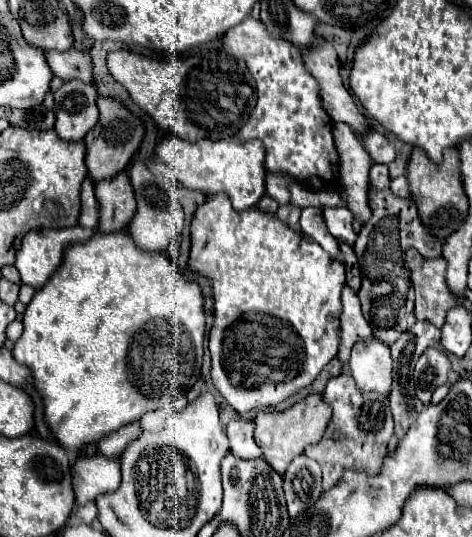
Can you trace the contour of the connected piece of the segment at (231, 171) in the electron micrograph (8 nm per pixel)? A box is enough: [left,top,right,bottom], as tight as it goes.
[156,135,266,211]

